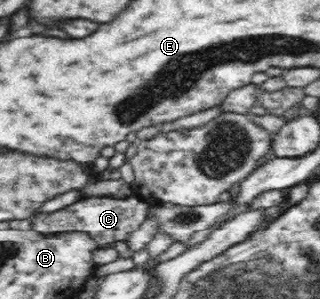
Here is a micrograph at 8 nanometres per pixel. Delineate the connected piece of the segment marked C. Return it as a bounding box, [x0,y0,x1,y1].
[30,193,149,248]

